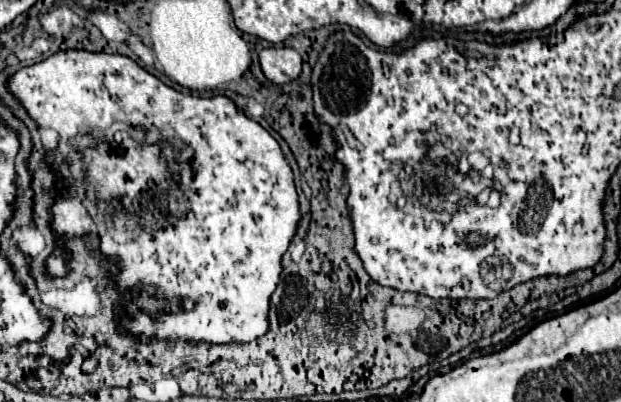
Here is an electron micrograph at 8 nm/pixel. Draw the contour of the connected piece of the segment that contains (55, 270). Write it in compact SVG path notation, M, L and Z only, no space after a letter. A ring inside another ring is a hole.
M56 250L48 258L48 270L50 270L50 276L66 276L66 256Z

